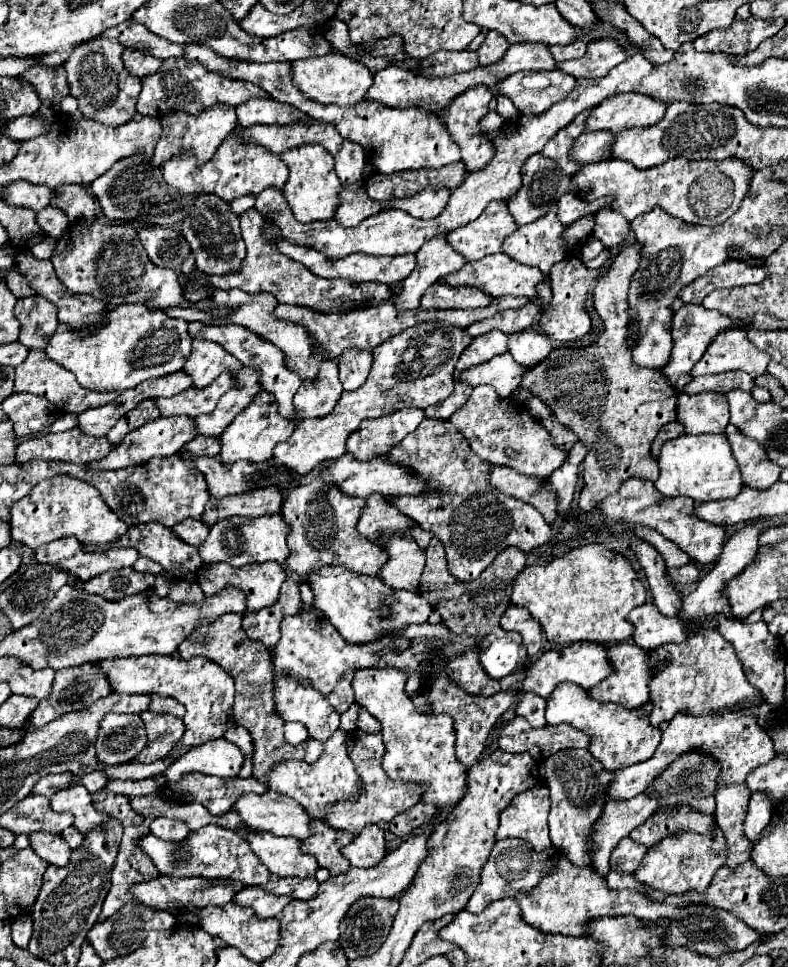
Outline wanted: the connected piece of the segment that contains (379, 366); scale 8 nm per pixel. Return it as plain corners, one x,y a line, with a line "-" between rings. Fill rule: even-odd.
418,323
390,337
372,351
374,365
366,383
356,391
344,391
334,407
334,413
298,423
294,433
274,447
272,461
276,461
278,467
282,465
292,473
304,475
326,459
342,457
342,453
346,453
348,435
360,425
362,419
390,415
404,407
426,409
450,397
454,391
454,365
470,341
472,339
464,333
464,329
446,323

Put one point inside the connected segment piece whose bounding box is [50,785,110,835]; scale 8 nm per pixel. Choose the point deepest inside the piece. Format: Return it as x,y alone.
76,800

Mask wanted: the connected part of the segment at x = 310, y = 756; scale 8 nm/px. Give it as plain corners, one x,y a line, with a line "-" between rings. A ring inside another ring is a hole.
308,737
306,739
306,755
304,755
304,761
314,763
314,761
320,759
320,755
322,755
322,743
318,743
312,737

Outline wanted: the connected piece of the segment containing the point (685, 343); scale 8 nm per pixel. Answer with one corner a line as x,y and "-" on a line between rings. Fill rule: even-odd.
682,305
672,319
672,337
674,337
674,347
672,347
672,355
666,363
666,367
662,369
662,375
666,377
666,381
670,381
670,385
674,385
674,389
682,391
686,383
692,381
690,369
694,367
694,363
704,355
706,347
710,345
710,341
724,329
730,327
740,327
742,321
732,321
724,315
720,315
718,311
708,311
702,305

